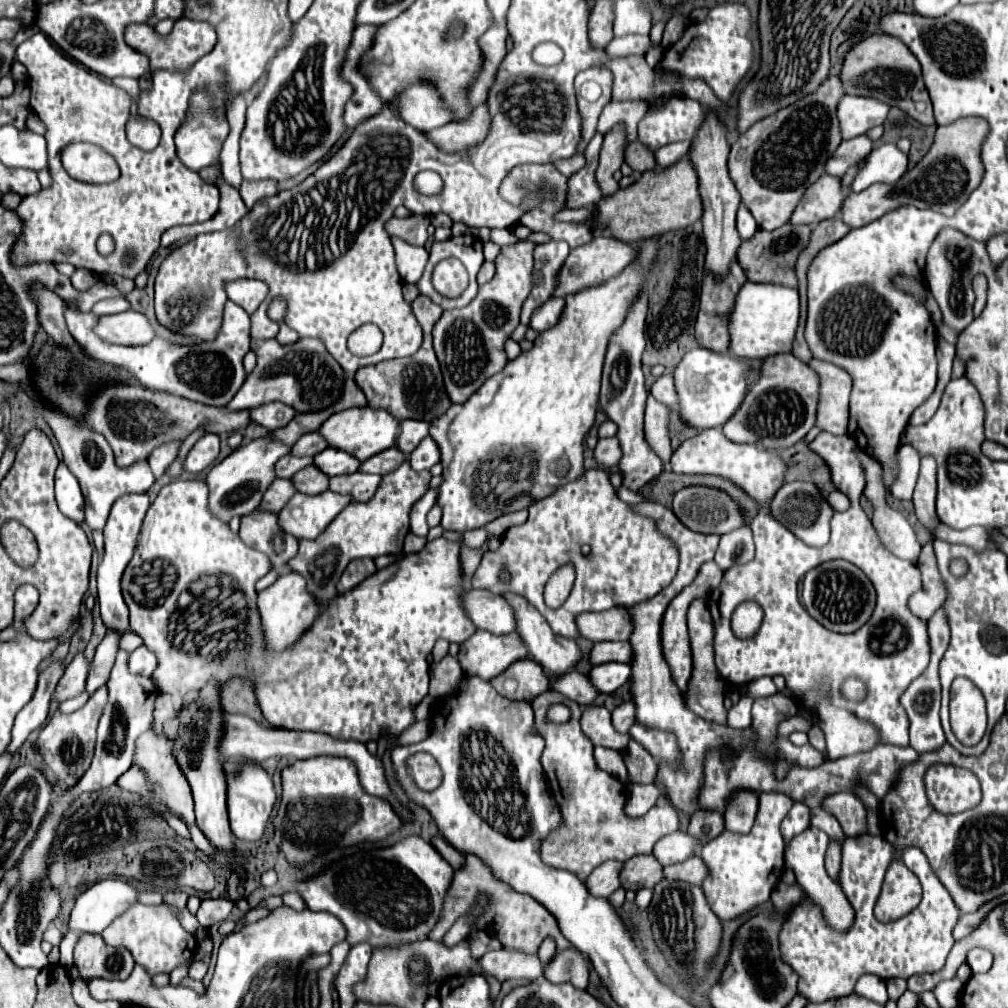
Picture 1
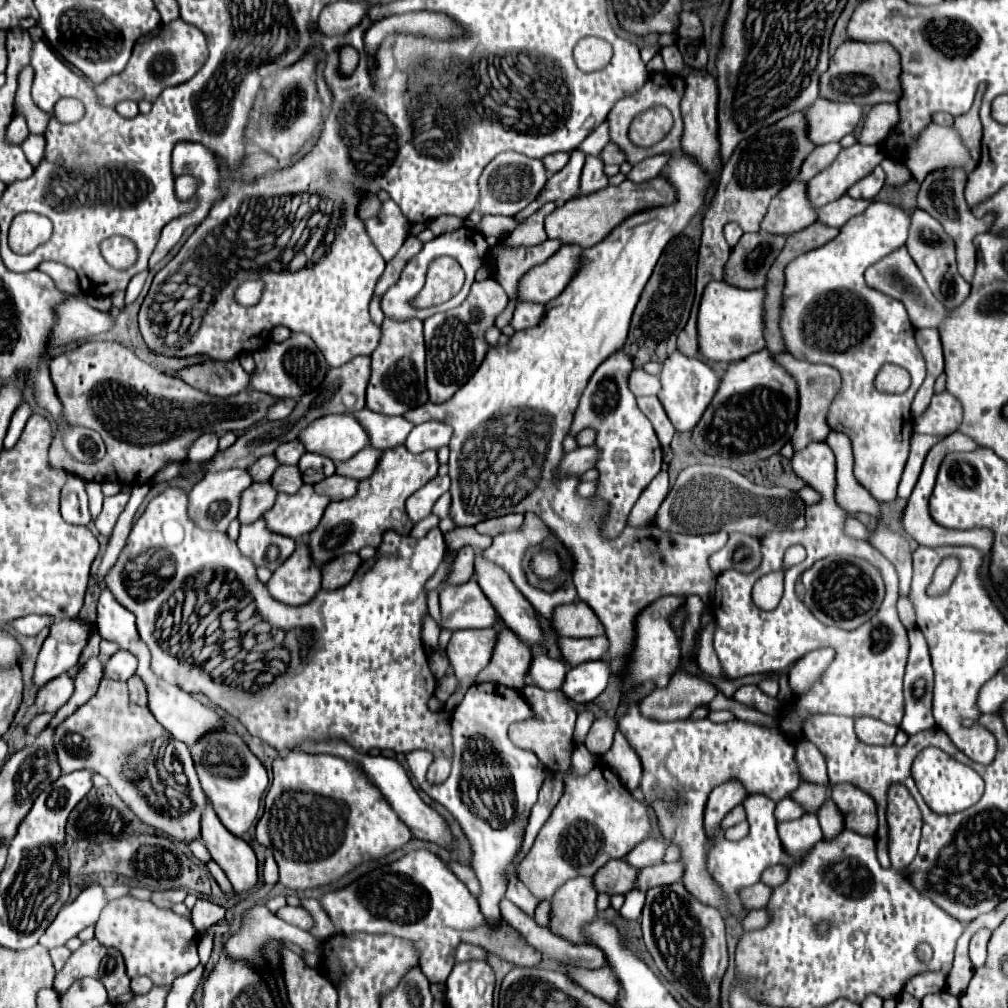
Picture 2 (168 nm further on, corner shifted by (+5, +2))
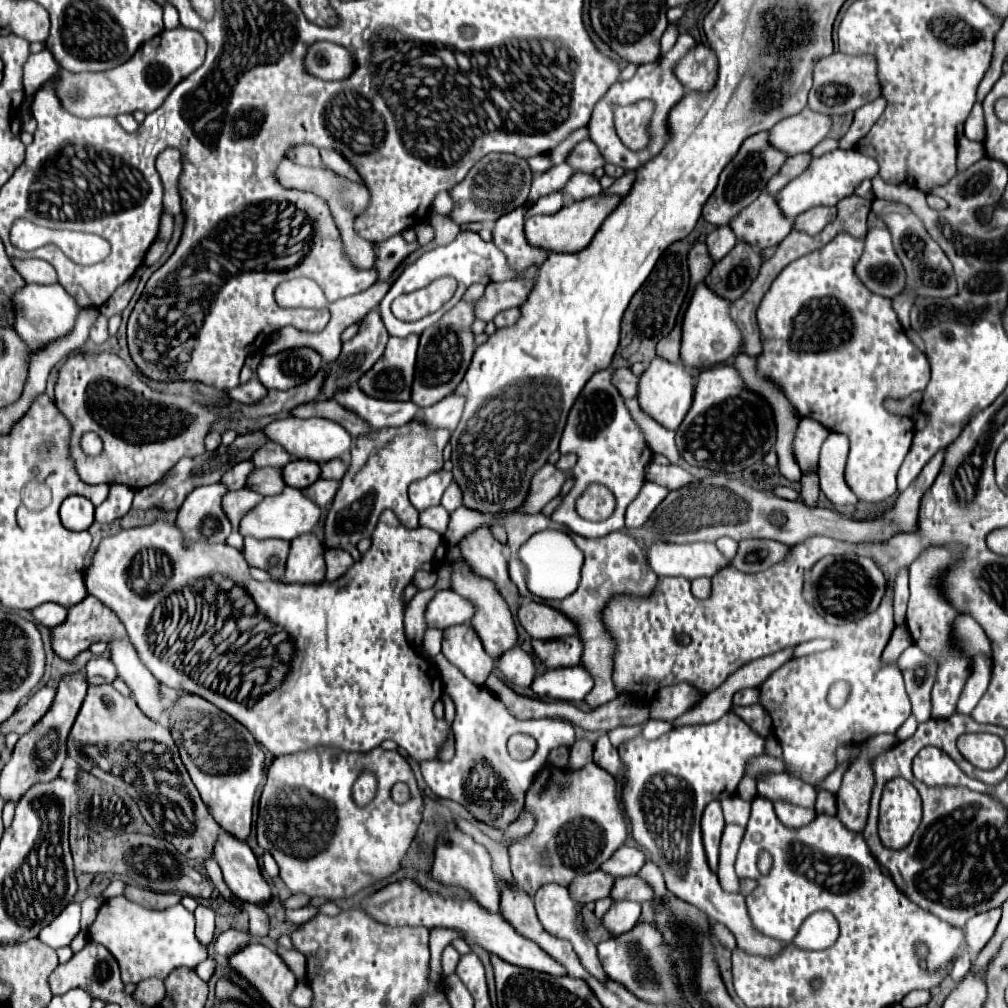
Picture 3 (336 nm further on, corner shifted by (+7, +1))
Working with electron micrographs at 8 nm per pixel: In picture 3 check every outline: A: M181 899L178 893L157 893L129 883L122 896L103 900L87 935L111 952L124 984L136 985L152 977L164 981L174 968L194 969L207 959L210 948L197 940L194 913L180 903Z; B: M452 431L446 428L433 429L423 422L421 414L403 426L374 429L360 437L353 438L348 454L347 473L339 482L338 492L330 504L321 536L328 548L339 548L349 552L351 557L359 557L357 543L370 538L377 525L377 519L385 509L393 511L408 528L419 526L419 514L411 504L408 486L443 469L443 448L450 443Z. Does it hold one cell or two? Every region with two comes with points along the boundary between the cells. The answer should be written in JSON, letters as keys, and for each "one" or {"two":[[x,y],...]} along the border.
{"A":{"two":[[122,896],[124,895],[132,901],[155,909],[162,909],[169,905],[180,903]]},"B":"one"}

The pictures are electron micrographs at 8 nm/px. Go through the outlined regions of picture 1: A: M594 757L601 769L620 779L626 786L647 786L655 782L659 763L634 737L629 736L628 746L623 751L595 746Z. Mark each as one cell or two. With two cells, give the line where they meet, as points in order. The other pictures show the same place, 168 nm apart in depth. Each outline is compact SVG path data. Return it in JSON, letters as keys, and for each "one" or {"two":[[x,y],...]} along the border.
{"A":{"two":[[621,751],[625,768],[629,784]]}}

